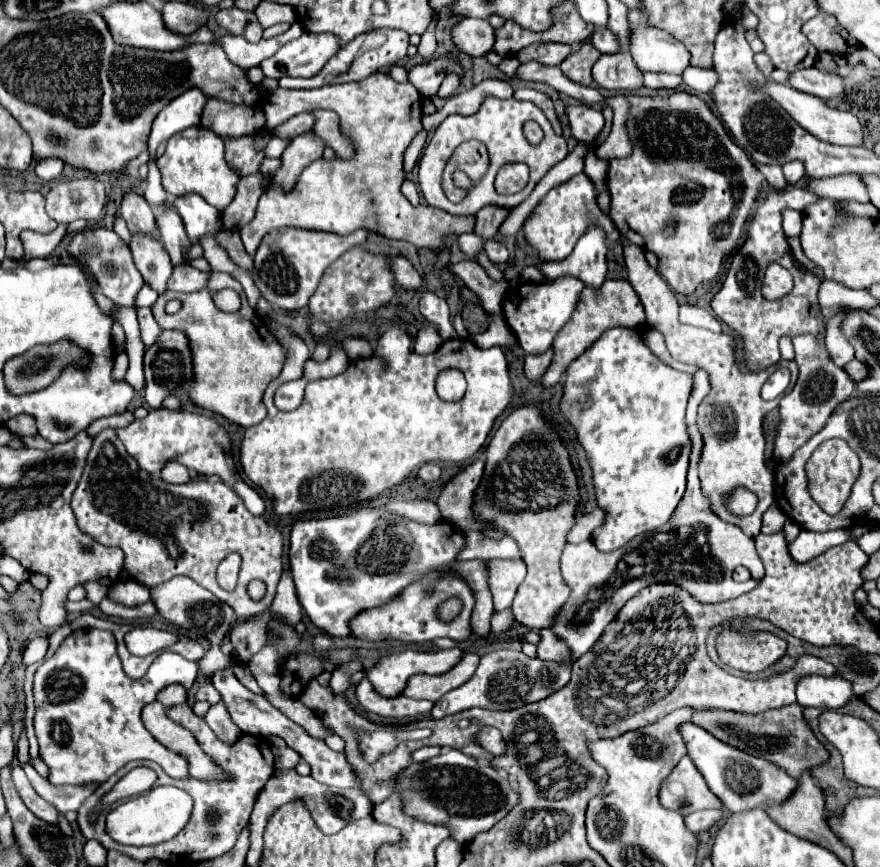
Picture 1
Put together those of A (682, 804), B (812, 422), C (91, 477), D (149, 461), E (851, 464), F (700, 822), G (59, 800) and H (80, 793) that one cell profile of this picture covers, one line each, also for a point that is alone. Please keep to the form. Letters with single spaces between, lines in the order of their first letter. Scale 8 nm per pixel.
A
B
C
D
E
F
G H

